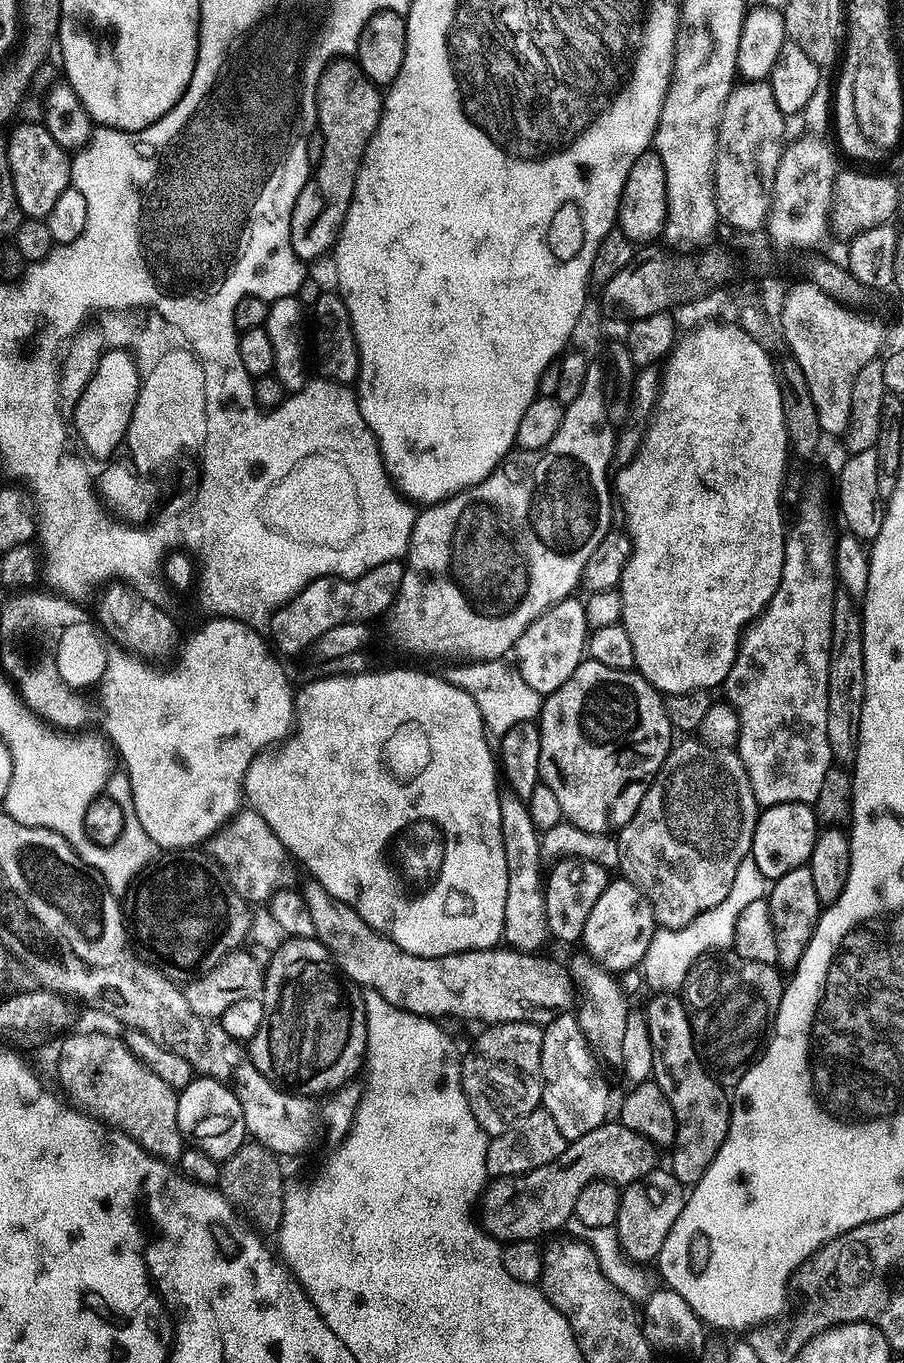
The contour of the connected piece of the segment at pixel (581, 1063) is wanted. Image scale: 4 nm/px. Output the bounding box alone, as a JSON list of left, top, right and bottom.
[540,1015,609,1142]

